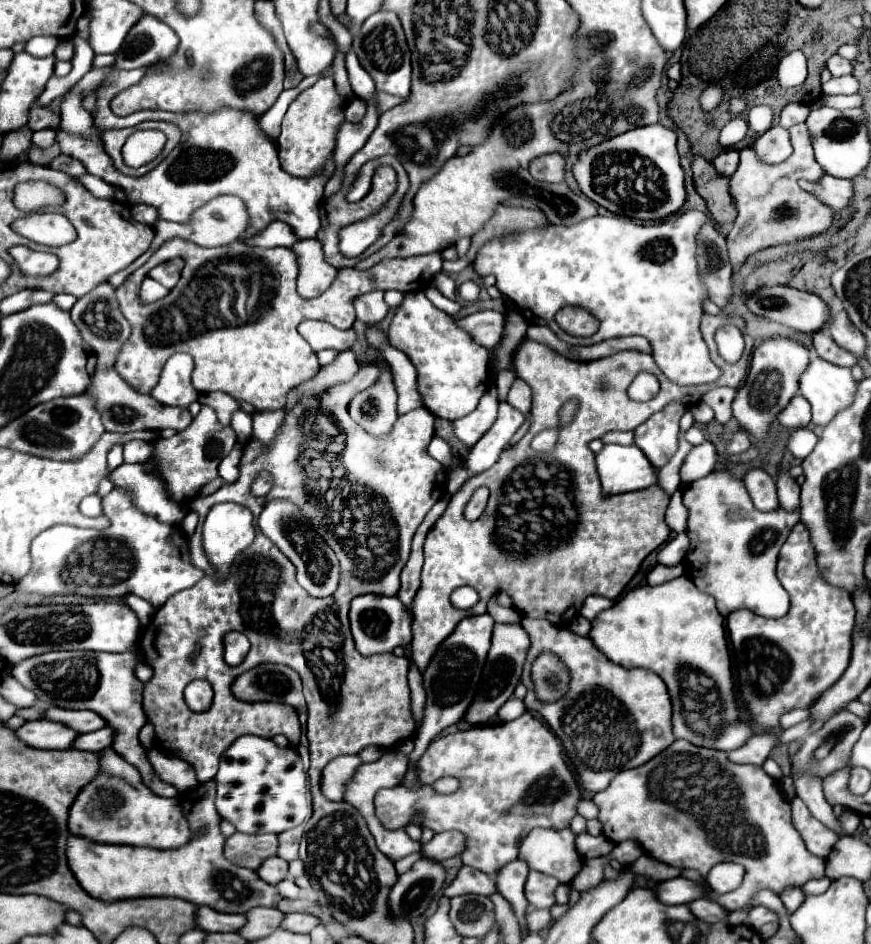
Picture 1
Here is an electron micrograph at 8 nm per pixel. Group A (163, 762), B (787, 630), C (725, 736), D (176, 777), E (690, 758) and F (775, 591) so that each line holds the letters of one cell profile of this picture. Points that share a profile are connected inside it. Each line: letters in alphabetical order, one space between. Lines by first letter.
A D
B
C
E
F

